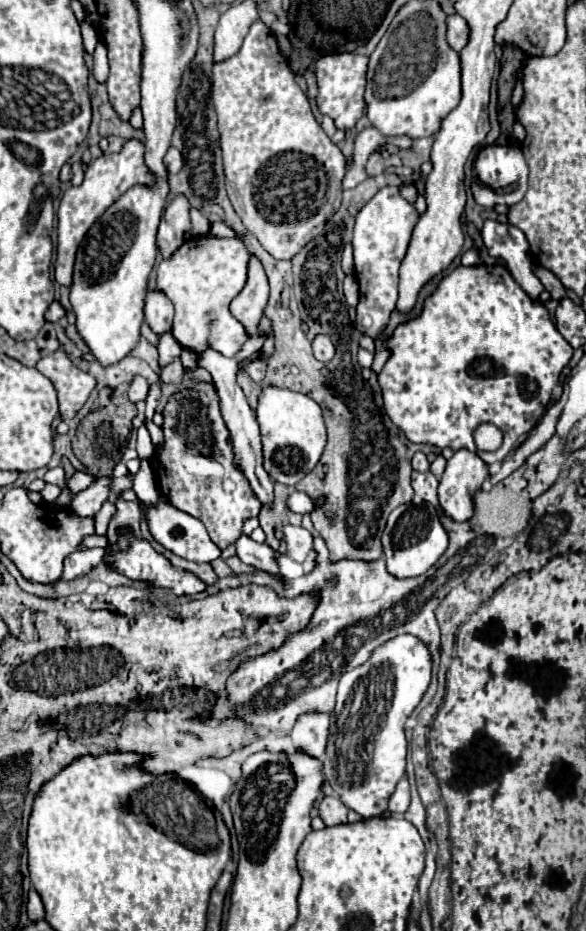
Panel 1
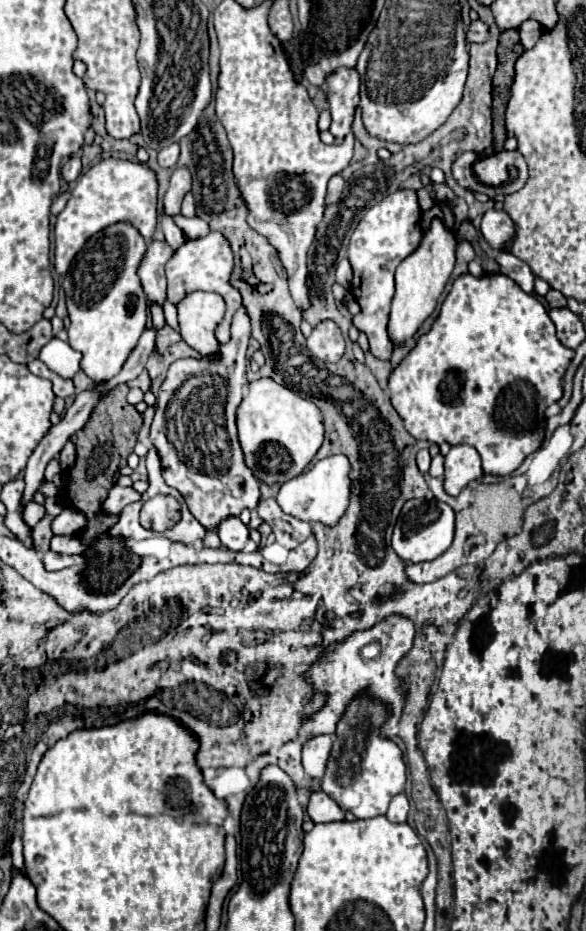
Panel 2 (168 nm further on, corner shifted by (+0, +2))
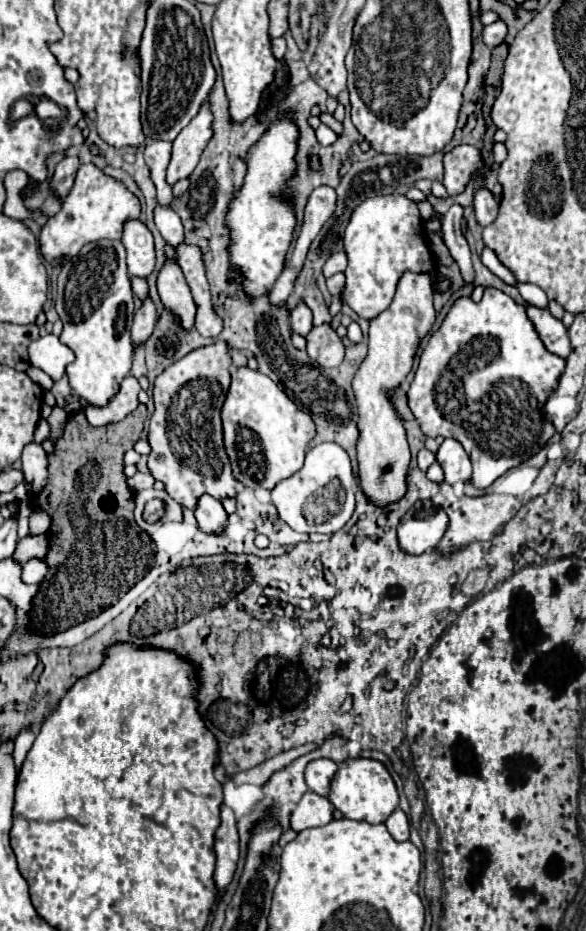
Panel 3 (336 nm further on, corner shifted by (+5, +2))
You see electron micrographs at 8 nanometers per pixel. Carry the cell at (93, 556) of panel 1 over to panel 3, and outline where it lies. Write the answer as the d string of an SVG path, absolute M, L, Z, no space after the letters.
M29 560L23 564L21 580L25 584L39 584L45 578L45 560Z

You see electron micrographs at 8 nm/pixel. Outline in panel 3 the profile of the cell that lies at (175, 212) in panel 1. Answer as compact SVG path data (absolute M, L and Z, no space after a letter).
M203 102L197 116L173 140L173 154L167 168L169 184L175 184L177 180L191 176L193 168L201 158L201 152L205 150L209 138L213 136L211 122L213 122L213 112L209 108L209 102Z

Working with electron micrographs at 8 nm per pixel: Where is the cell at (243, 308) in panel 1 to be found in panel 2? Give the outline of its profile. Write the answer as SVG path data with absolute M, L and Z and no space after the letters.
M244 306L238 308L232 320L232 338L230 344L220 346L220 358L218 360L206 360L206 358L182 358L176 360L164 384L160 386L158 398L156 398L156 414L150 430L150 440L160 452L164 480L168 486L176 488L194 518L210 532L216 532L220 522L230 516L240 516L244 508L254 510L260 502L260 482L254 478L252 470L244 462L244 452L238 442L238 426L236 426L236 412L242 402L244 384L246 384L246 370L248 370L248 340L250 340L250 316Z

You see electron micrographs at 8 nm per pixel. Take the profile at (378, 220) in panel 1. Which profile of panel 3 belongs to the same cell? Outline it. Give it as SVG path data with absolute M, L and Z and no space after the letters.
M371 196L357 204L351 210L351 218L345 228L345 252L349 264L345 270L347 282L341 298L359 316L369 316L367 320L389 308L403 272L427 272L431 274L435 292L451 290L451 280L439 272L431 256L419 208L405 196Z

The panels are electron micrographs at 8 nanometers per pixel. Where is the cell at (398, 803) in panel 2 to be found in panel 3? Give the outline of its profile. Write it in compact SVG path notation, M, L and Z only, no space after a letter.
M397 808L397 810L387 818L385 826L387 826L389 834L391 834L397 842L409 840L409 820L407 820L407 816L405 816L403 810Z

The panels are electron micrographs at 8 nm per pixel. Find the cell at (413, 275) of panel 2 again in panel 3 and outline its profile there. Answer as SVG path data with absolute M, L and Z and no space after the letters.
M405 272L405 276L401 276L401 280L397 284L397 294L395 294L391 306L385 312L381 312L381 316L371 320L369 352L353 378L353 394L357 400L357 412L359 412L359 420L357 420L357 428L359 428L359 440L357 440L359 484L361 484L361 492L369 498L369 502L379 508L387 508L391 504L397 504L407 494L407 472L409 472L411 452L409 452L403 420L397 414L395 404L391 400L391 390L395 390L411 372L417 348L419 348L421 340L431 332L433 324L435 324L435 308L433 308L433 290L431 290L429 274Z

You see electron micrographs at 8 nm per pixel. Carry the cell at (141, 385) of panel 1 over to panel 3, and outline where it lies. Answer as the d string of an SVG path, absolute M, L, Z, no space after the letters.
M127 376L127 378L123 380L123 384L121 384L119 394L111 400L109 408L101 408L101 410L89 408L89 406L85 408L87 422L89 422L91 426L105 426L105 424L123 420L127 414L131 414L131 412L139 406L139 400L137 400L139 390L141 390L141 386L139 386L137 378Z

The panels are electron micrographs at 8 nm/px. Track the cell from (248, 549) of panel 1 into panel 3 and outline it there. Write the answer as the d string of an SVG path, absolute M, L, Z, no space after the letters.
M203 494L195 508L195 518L201 530L205 532L219 532L227 522L227 512L219 500L209 494Z

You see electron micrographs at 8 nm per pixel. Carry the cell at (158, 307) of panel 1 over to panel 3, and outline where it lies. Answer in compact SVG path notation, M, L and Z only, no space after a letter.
M129 218L123 222L121 242L127 250L127 270L131 276L147 278L155 270L153 236L141 220Z

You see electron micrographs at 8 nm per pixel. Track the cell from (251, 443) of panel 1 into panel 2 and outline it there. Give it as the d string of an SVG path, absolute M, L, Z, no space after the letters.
M192 292L190 296L186 296L186 300L182 300L182 304L178 304L178 322L180 322L180 336L182 340L192 346L200 356L204 358L218 358L220 354L220 342L214 336L216 326L222 322L226 304L222 300L222 296L218 294L208 294L208 292Z

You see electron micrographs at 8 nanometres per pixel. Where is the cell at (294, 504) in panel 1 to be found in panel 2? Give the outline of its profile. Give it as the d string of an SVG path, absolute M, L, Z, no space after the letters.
M330 456L320 460L312 470L296 476L294 480L288 480L280 486L280 492L276 496L276 502L280 504L280 508L298 518L298 520L316 520L322 522L326 526L334 526L338 522L338 516L342 516L342 512L346 512L346 500L350 494L350 464L346 460L346 456Z

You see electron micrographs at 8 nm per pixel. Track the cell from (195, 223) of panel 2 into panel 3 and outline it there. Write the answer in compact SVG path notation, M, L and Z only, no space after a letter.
M149 140L145 146L145 162L149 166L149 178L157 188L157 200L161 204L171 204L173 192L165 180L165 170L171 158L171 142Z

